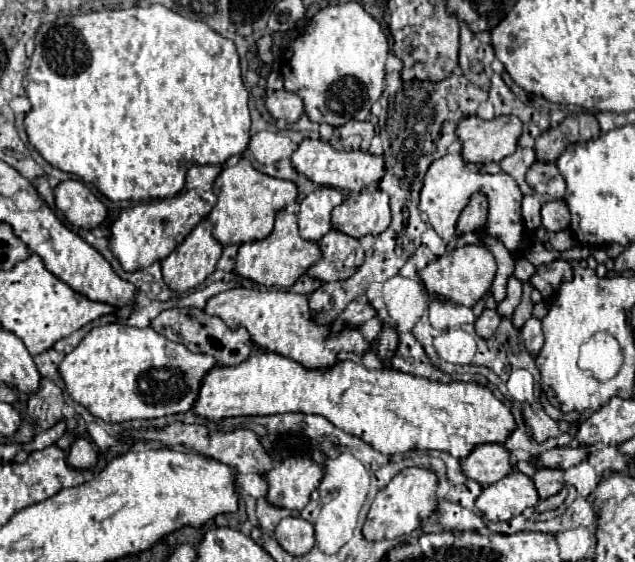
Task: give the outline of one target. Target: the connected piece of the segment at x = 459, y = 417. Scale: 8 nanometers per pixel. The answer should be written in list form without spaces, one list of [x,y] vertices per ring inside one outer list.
[[[258,352],[240,366],[210,370],[210,374],[206,374],[206,378],[202,380],[202,390],[198,392],[198,402],[194,402],[192,412],[200,418],[214,422],[230,416],[266,416],[266,414],[284,414],[284,412],[320,414],[326,416],[340,430],[362,438],[364,442],[374,446],[374,450],[386,456],[404,454],[420,448],[420,450],[444,450],[458,460],[466,458],[472,452],[472,448],[478,444],[486,442],[502,444],[508,438],[508,434],[516,428],[510,410],[488,388],[474,382],[440,384],[388,368],[368,370],[352,360],[340,360],[328,368],[310,370],[294,362],[292,358],[274,352]]]

